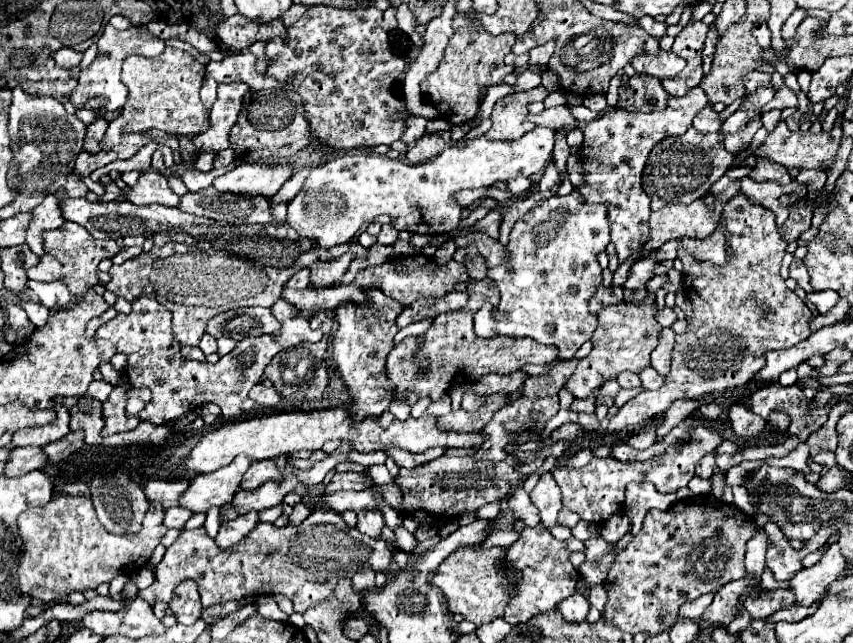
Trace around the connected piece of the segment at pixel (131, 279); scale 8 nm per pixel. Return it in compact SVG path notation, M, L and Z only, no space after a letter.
M171 241L163 247L155 245L151 251L143 252L122 265L113 265L109 269L111 281L105 285L105 289L113 291L117 297L127 299L129 303L133 303L135 297L141 295L155 297L173 313L175 339L181 345L199 345L211 317L227 309L253 305L271 307L281 297L281 289L287 279L297 273L301 265L305 263L301 263L299 259L291 267L267 267L265 271L265 265L255 265L253 261L247 261L233 253L223 255L223 251L217 249L203 251L193 245Z

